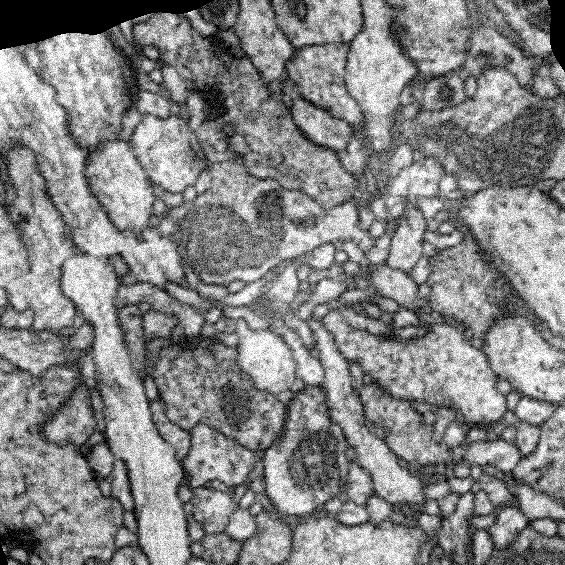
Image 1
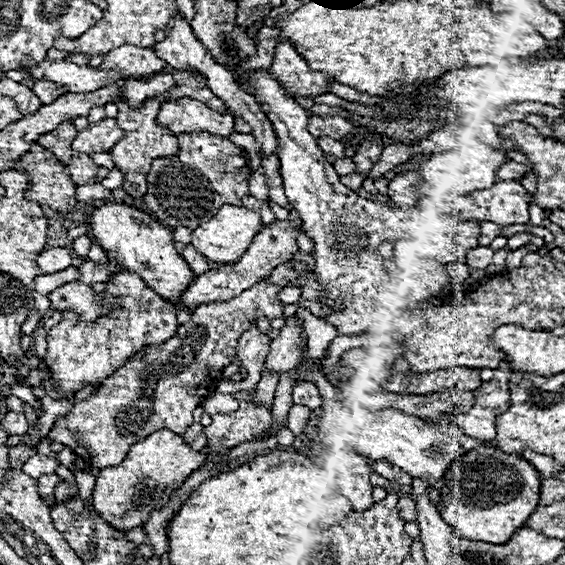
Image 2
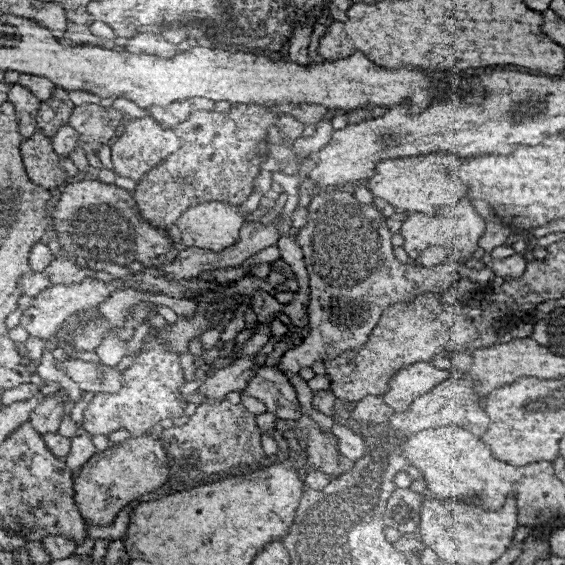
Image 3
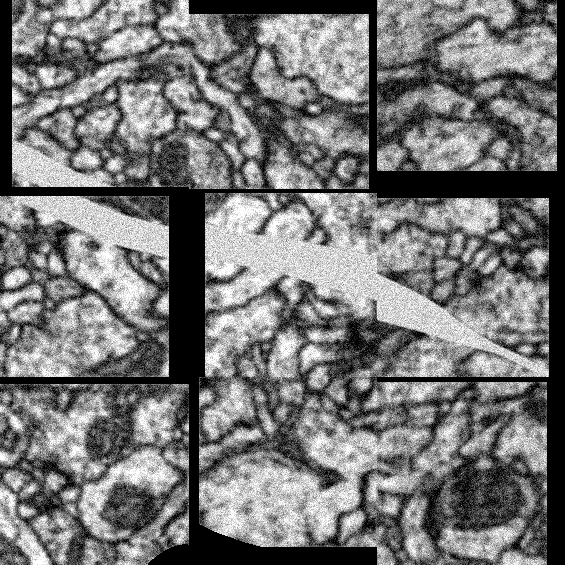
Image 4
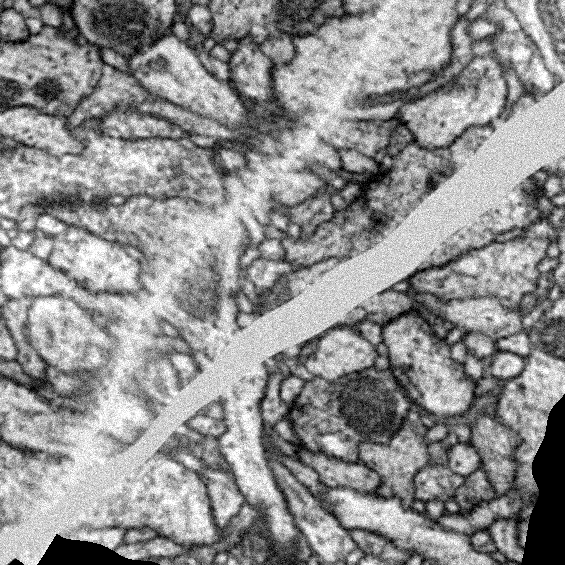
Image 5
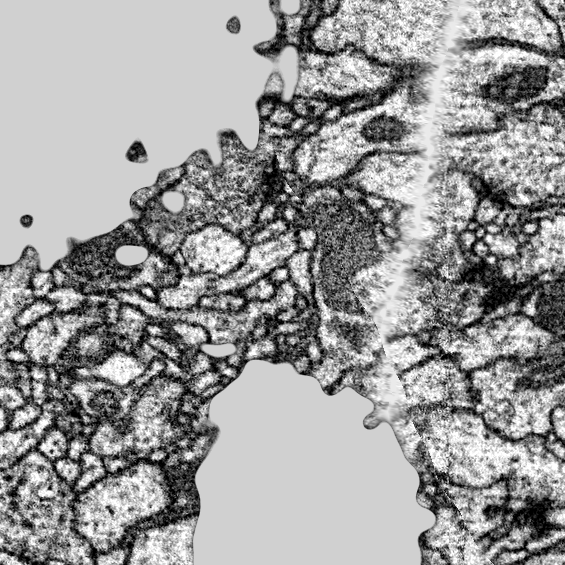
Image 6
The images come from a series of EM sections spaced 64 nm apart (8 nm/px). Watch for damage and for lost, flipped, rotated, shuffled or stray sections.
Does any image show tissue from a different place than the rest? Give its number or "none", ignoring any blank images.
none

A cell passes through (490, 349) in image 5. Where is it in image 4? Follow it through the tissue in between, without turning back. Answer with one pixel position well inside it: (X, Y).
(61, 288)

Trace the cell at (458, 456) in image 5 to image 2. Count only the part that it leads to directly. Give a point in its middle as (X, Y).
(83, 170)

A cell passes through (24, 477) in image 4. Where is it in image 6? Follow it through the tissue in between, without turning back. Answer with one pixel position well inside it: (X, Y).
(68, 470)

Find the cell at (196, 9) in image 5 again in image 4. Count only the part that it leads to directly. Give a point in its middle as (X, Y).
(393, 537)

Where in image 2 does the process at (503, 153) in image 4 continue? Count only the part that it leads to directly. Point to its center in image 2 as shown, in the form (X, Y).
(516, 172)

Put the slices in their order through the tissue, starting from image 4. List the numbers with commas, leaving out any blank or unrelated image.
4, 2, 5, 1, 3, 6

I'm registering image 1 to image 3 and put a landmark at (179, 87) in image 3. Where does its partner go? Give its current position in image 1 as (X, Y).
(149, 443)

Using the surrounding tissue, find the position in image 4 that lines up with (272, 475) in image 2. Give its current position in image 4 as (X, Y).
(258, 474)

